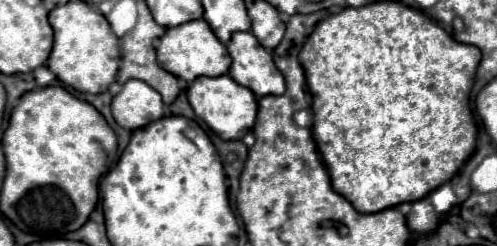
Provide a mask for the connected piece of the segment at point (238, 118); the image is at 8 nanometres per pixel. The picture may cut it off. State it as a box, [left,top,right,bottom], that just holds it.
[188,74,258,140]

